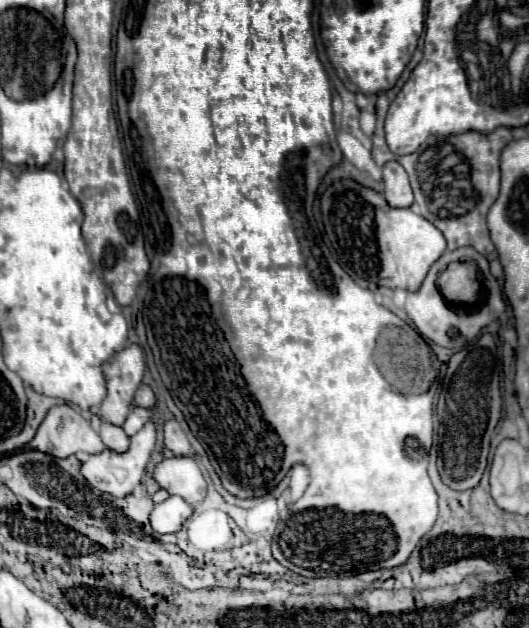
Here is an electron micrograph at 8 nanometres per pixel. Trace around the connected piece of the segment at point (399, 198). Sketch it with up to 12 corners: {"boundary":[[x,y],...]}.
{"boundary":[[384,165],[384,199],[390,207],[414,205],[406,171]]}

